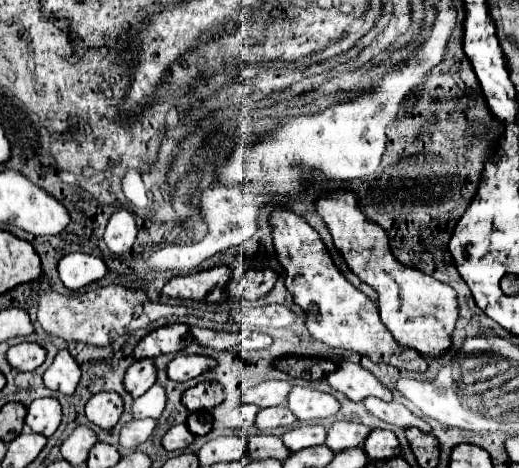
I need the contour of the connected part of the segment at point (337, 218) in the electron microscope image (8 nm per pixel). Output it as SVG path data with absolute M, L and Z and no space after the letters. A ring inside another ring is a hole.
M333 193L319 199L317 213L329 225L335 247L345 259L349 271L377 291L379 315L393 337L401 345L413 347L419 353L435 357L445 353L449 347L449 331L453 331L457 321L455 291L435 277L399 263L391 253L387 233L365 219L357 209L357 197L353 193Z

